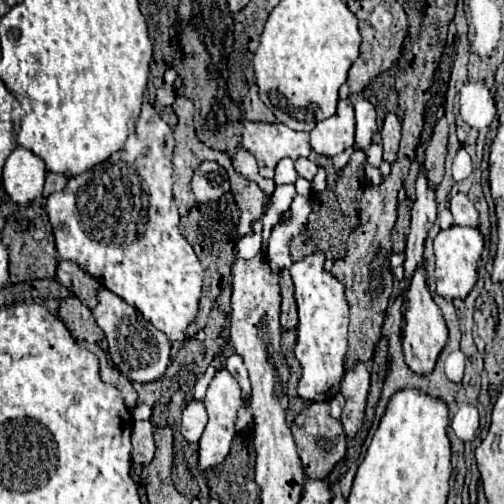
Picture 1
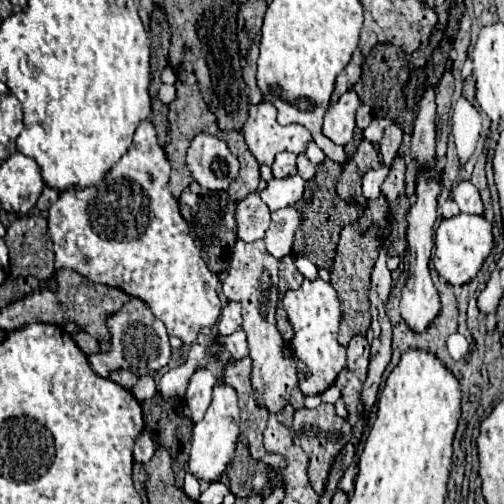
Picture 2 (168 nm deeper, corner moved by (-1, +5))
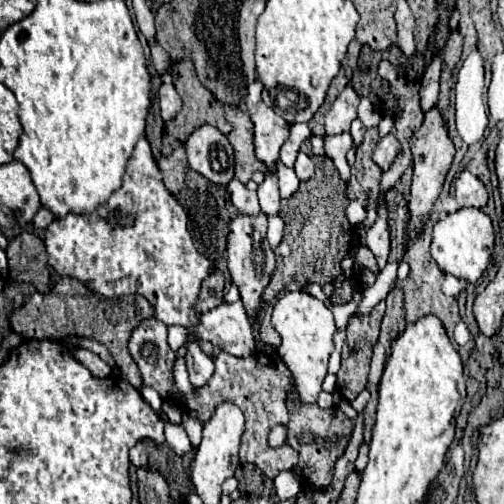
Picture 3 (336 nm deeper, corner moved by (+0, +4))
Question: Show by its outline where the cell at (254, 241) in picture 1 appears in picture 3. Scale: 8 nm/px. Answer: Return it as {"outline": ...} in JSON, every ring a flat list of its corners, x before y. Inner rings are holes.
{"outline":[[236,177,228,183,228,191,230,191,232,203,234,203,238,213,250,213,250,215,260,213,256,191,248,191]]}

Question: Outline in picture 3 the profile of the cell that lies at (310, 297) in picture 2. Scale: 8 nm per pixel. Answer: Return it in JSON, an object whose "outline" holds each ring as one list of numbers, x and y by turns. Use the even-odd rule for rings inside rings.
{"outline":[[290,291,274,305,272,327,282,337,282,343,276,351,294,375,294,391,298,393,300,403,316,403,316,397,322,389,322,381,328,371,330,353,334,351,336,325,330,307,326,307,324,301,314,299,306,291]]}

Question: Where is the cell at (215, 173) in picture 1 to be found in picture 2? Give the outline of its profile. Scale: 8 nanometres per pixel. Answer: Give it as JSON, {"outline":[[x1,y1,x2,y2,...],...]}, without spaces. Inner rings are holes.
{"outline":[[209,134,195,136,187,152,187,166,195,182,207,190,227,190,239,172,239,162,227,144]]}

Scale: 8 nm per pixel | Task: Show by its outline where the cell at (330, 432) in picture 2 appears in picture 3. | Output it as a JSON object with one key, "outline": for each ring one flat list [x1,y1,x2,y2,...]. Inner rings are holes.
{"outline":[[286,399,286,407,290,413,288,427,288,443,300,453,298,471,300,475,314,487,326,487,332,481,334,465,338,457,342,457,350,437,352,437,352,419,348,419,338,407,320,409,318,405,294,405,290,399]]}

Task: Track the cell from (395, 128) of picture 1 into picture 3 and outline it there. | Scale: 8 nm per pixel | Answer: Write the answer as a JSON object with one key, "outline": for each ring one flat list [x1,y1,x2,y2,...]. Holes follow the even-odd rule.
{"outline":[[390,133,390,135,386,135,386,137,382,137,382,139,378,141,378,145,376,145,374,153,372,153,372,159,374,159,374,163,376,163,382,171,386,171,386,169,390,169,390,165,394,163,394,159,396,159,398,153,400,153,398,139,394,137,394,133]]}

